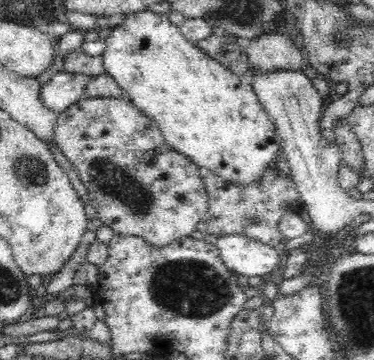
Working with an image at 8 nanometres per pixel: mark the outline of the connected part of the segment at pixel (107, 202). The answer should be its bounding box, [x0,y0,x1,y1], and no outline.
[55,98,208,247]

